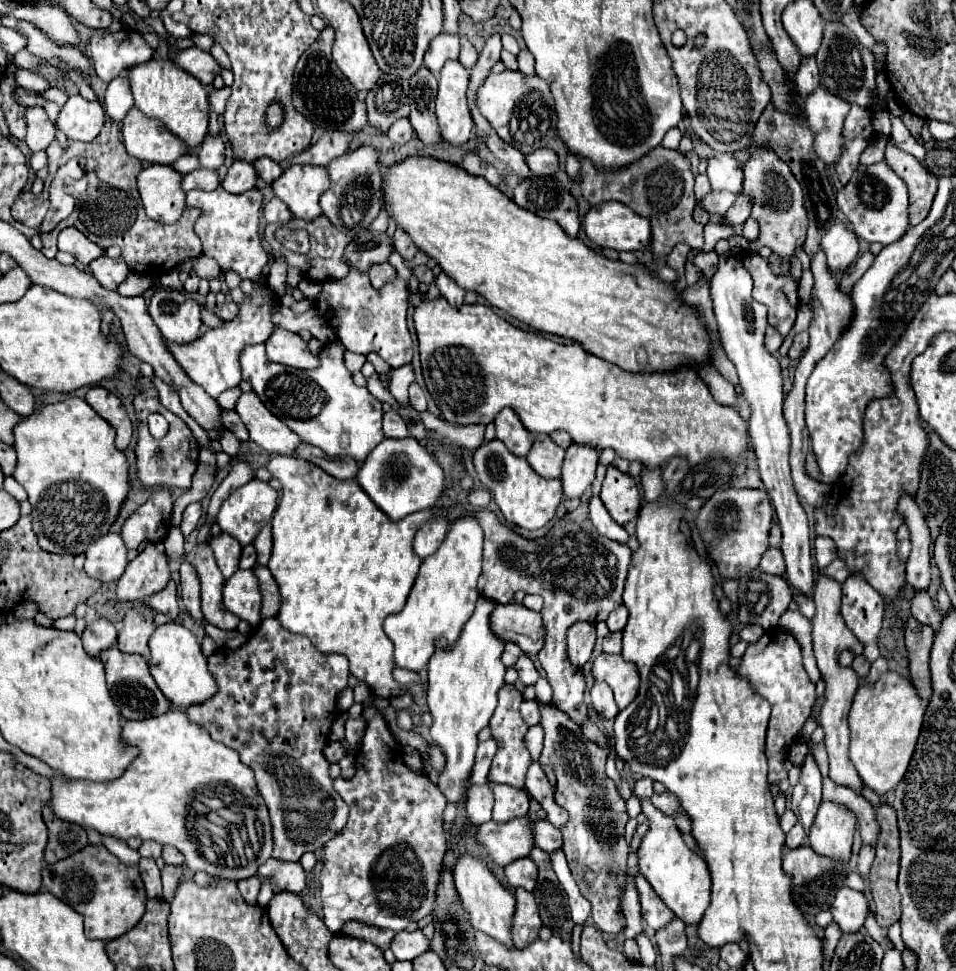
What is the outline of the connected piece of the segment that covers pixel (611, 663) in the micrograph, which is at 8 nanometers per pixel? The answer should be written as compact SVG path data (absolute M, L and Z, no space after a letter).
M600 653L592 663L592 675L596 681L606 683L614 691L618 709L626 709L638 693L638 671L634 665L622 661L620 655Z

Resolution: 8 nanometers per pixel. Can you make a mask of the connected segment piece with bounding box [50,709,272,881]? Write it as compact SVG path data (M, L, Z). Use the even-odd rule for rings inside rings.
M170 709L162 717L150 717L142 721L126 721L120 735L124 745L134 745L138 755L126 767L126 771L104 783L68 779L62 773L56 773L52 781L52 811L58 819L78 823L82 827L94 829L100 835L108 835L120 841L128 841L130 837L152 839L162 845L172 845L180 849L186 857L186 865L192 871L206 871L210 875L218 875L222 879L240 881L250 875L256 875L256 869L268 861L272 853L272 837L268 831L268 821L262 835L262 845L270 841L270 851L258 851L256 859L246 867L218 867L208 865L208 861L200 855L198 845L190 839L186 831L186 813L192 801L192 791L200 791L206 785L226 785L234 787L248 799L258 799L258 789L254 781L254 773L248 765L244 765L238 753L222 743L212 741L206 729L188 721L182 709Z

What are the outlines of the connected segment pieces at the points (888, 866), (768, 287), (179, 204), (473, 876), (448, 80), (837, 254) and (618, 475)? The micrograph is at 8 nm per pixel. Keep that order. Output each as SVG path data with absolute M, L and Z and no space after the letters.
M880 805L876 811L876 819L880 825L878 841L876 841L876 859L870 869L870 889L874 897L874 915L882 929L890 929L900 919L900 897L896 889L898 879L898 861L900 861L900 847L898 847L898 825L896 825L896 813L890 805Z
M758 255L742 257L742 265L754 279L754 299L768 307L768 325L786 339L798 309L798 285L790 275L774 275L768 269L768 259Z
M150 165L138 175L138 191L146 217L156 223L176 223L186 209L186 195L180 189L182 175L170 165Z
M460 855L460 859L454 865L454 885L458 891L460 905L470 919L470 925L474 925L476 931L482 931L482 933L490 935L492 939L500 941L508 949L514 949L512 919L514 919L516 899L506 887L500 885L500 881L490 873L486 863L472 855Z
M448 61L440 73L436 95L436 117L442 139L450 145L462 145L474 135L474 121L466 101L468 69L460 61Z
M836 223L822 237L820 247L826 255L826 265L832 273L844 273L858 257L858 239L842 223Z
M608 465L600 499L612 519L620 525L628 523L640 511L640 491L636 481L618 467Z

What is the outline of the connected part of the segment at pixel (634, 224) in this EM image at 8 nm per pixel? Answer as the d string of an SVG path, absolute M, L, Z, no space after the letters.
M604 201L584 215L586 237L598 247L638 251L650 243L650 223L618 201Z

